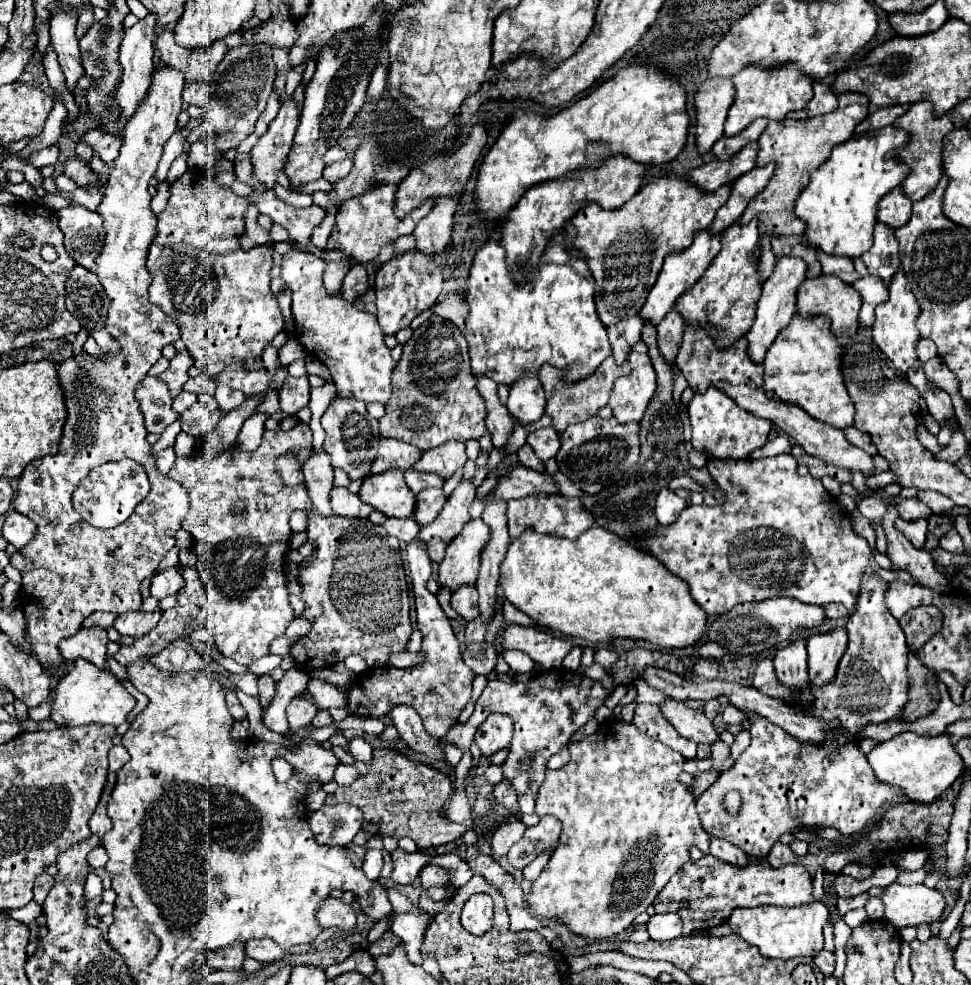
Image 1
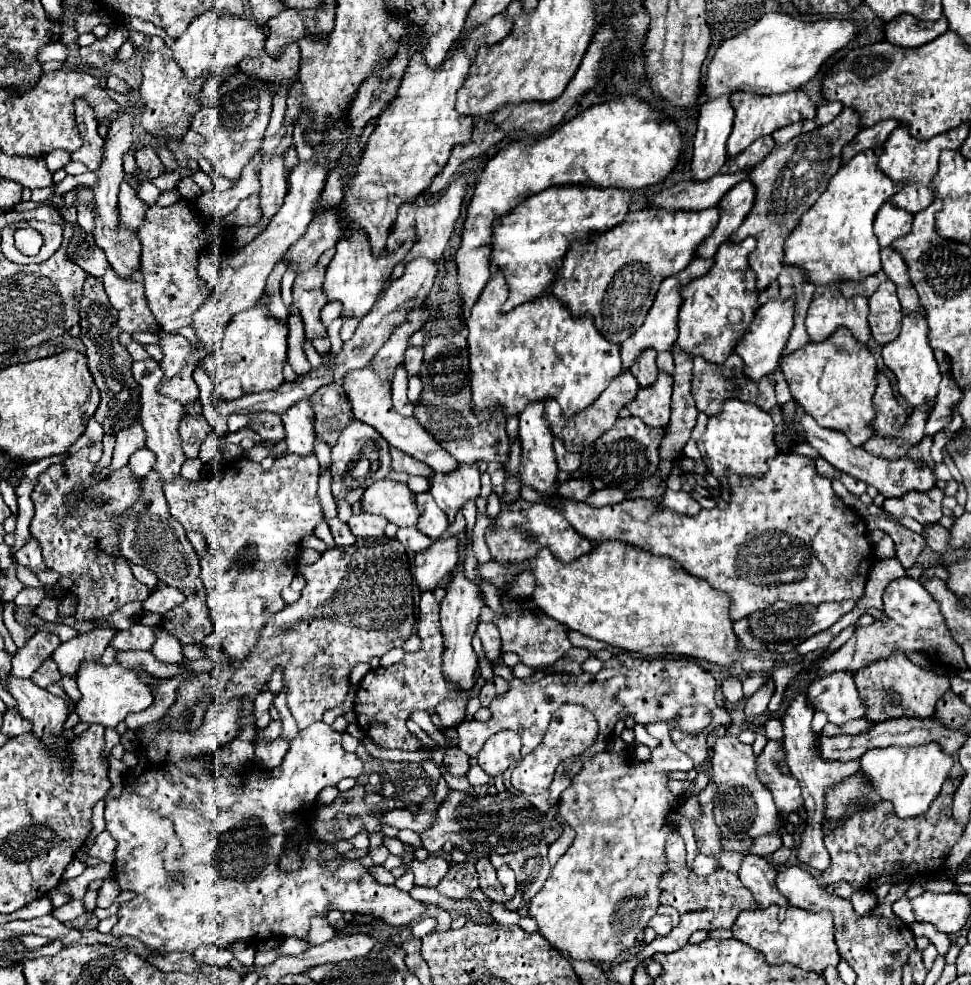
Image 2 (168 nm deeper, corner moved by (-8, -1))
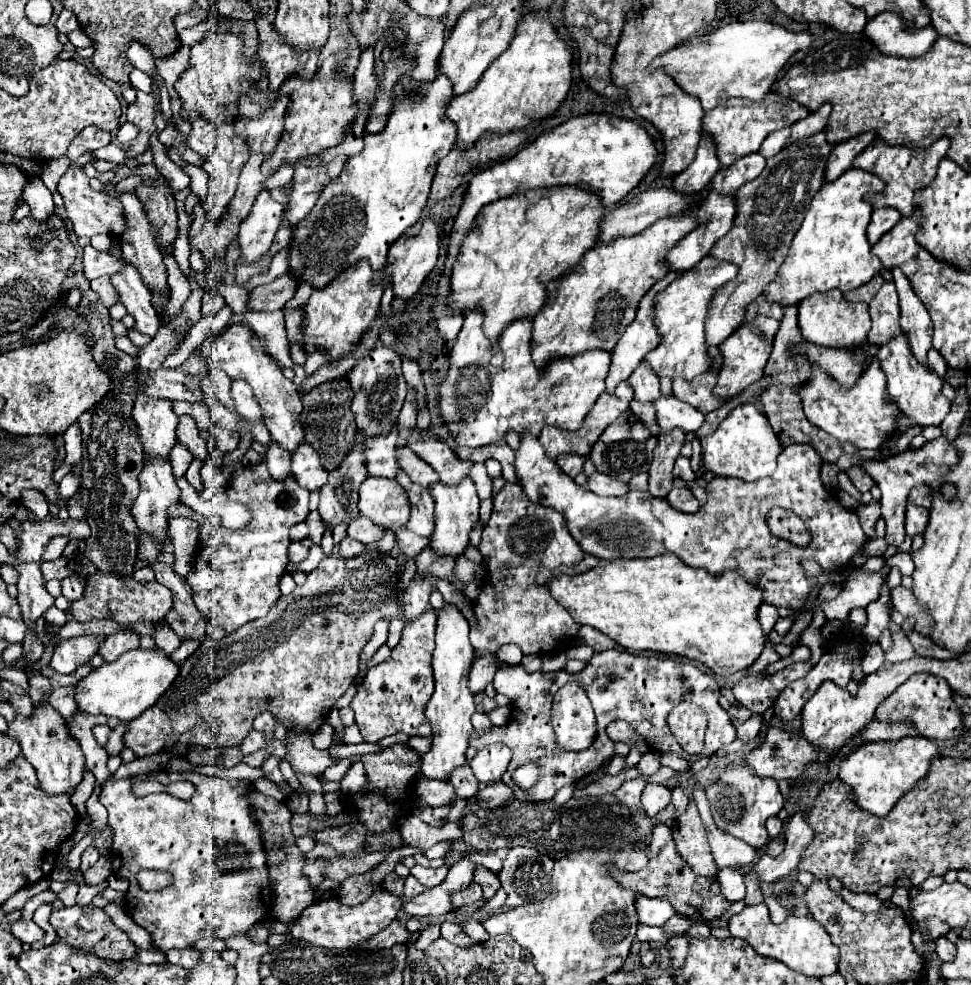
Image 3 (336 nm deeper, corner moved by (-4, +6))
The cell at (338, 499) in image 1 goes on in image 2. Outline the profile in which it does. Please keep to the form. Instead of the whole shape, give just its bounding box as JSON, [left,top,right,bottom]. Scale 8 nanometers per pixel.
[348,513,386,537]

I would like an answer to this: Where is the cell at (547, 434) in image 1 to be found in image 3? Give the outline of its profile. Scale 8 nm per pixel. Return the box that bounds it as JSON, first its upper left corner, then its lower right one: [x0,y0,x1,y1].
[558,456,584,478]

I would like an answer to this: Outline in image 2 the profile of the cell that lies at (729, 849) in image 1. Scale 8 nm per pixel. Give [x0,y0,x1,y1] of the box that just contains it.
[738,855,788,919]

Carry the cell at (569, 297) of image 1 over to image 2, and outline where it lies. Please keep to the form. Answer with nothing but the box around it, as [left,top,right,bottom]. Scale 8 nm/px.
[466,269,622,417]

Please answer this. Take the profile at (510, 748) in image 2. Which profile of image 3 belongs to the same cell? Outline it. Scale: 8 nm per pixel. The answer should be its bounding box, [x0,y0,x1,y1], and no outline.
[470,744,510,784]

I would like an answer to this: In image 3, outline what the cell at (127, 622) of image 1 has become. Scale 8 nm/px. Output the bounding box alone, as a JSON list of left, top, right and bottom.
[98,632,140,662]

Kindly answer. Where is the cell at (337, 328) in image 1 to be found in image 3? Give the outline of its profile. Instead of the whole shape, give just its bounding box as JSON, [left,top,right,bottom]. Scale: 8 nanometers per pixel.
[408,430,472,486]

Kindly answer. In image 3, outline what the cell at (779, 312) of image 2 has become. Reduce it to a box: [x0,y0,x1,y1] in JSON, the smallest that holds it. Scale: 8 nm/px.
[714,316,780,402]

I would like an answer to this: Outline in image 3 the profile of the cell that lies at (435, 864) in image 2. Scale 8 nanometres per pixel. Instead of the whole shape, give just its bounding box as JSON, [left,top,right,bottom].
[410,864,448,888]

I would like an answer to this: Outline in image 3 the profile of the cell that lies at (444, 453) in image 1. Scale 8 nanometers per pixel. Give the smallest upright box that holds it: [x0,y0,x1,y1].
[430,478,480,558]

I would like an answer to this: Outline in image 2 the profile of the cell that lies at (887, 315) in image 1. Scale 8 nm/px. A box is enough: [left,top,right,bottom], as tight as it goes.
[882,313,940,407]

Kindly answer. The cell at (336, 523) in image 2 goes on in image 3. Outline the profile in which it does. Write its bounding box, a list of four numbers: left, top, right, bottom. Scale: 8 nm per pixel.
[340,538,368,558]

